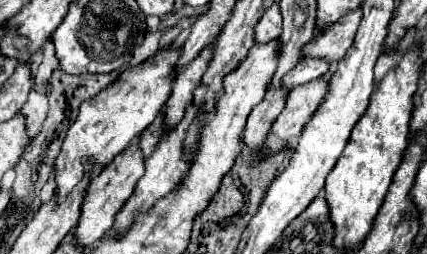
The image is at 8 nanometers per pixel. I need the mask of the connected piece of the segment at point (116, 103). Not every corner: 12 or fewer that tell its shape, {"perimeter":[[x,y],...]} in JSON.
{"perimeter":[[181,47],[81,103],[55,161],[59,197],[83,159],[107,165],[167,103]]}

